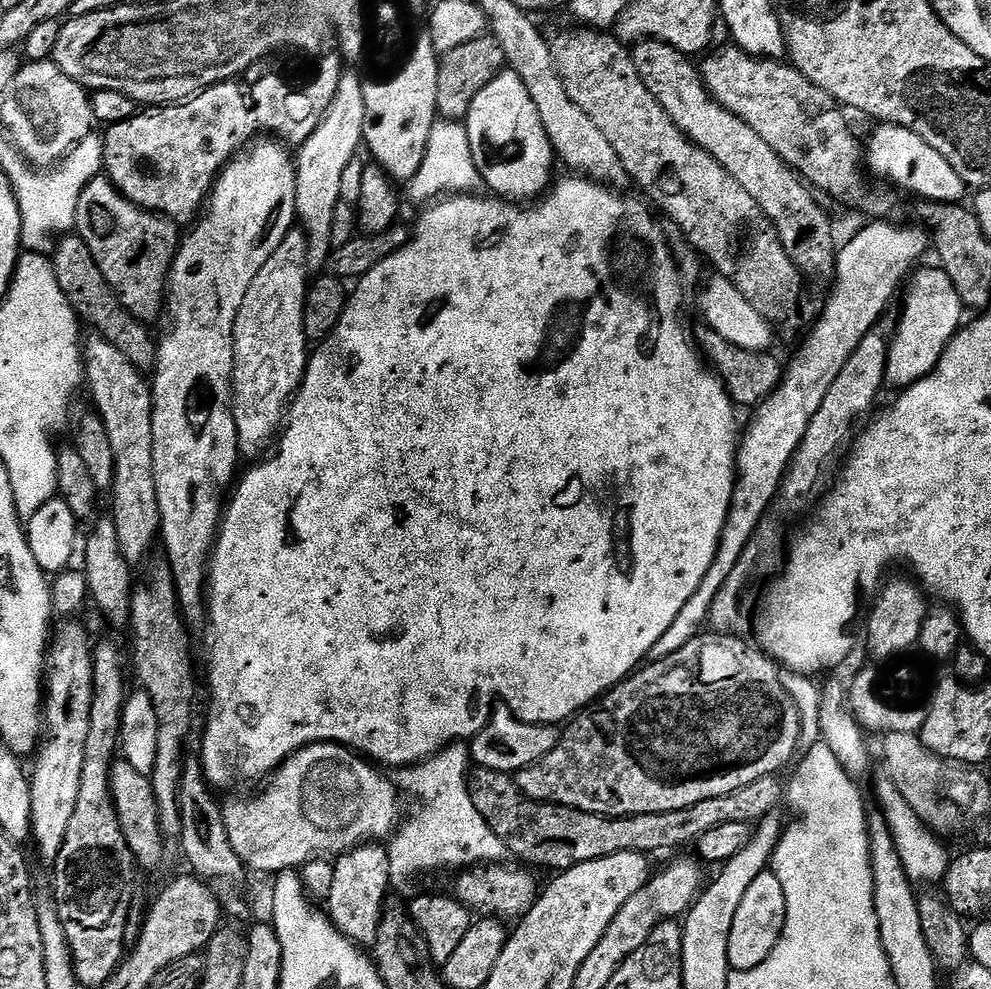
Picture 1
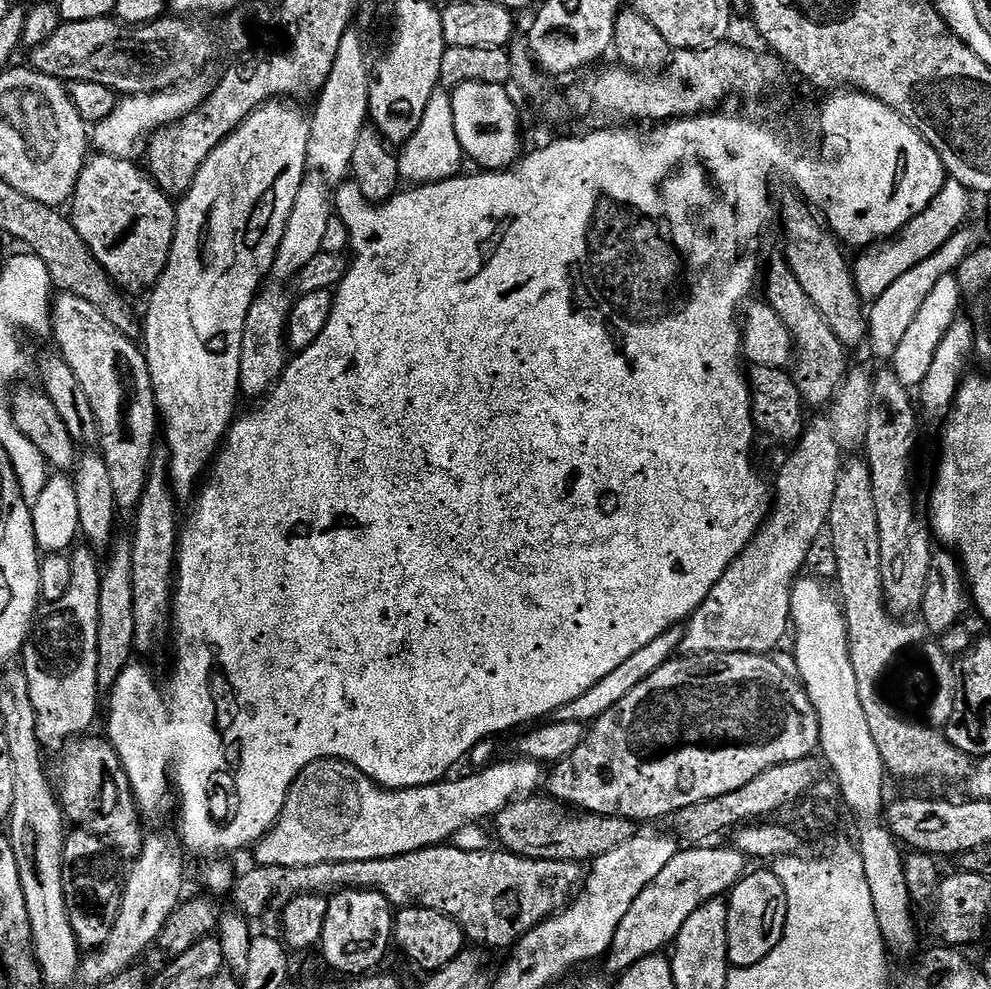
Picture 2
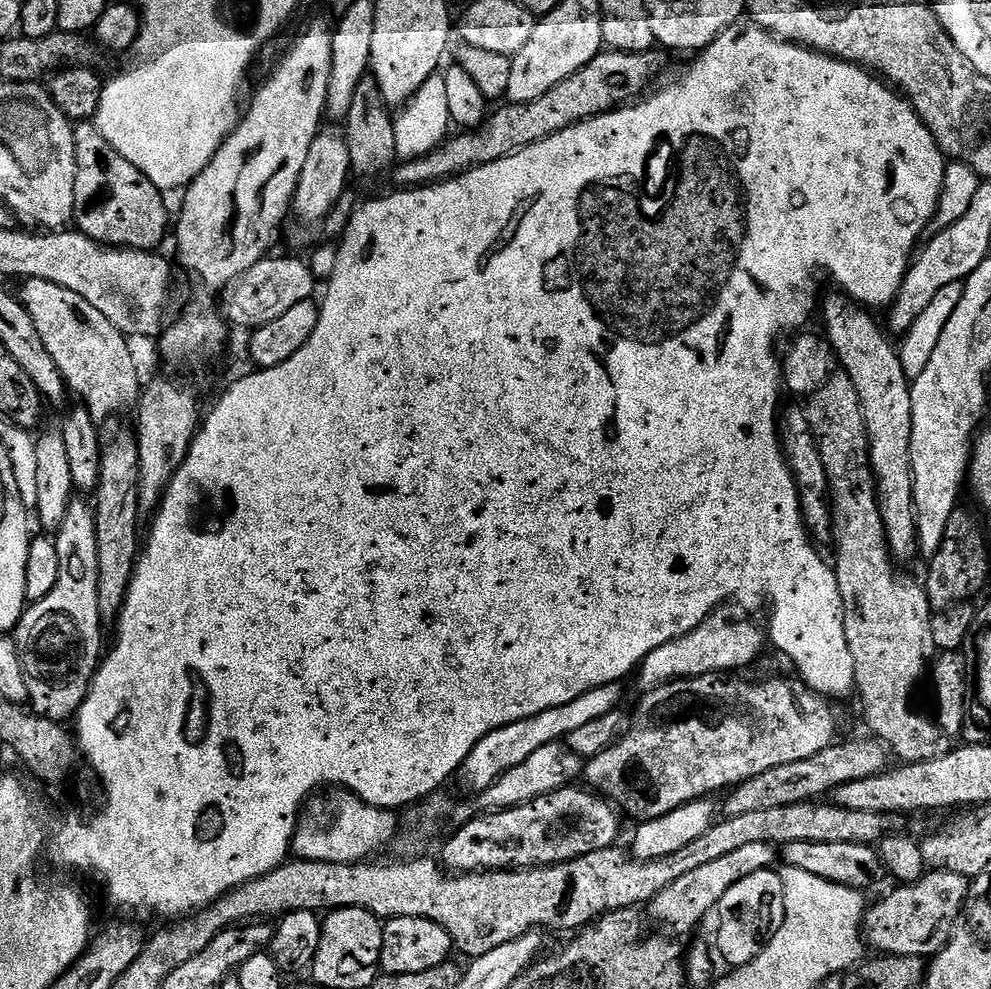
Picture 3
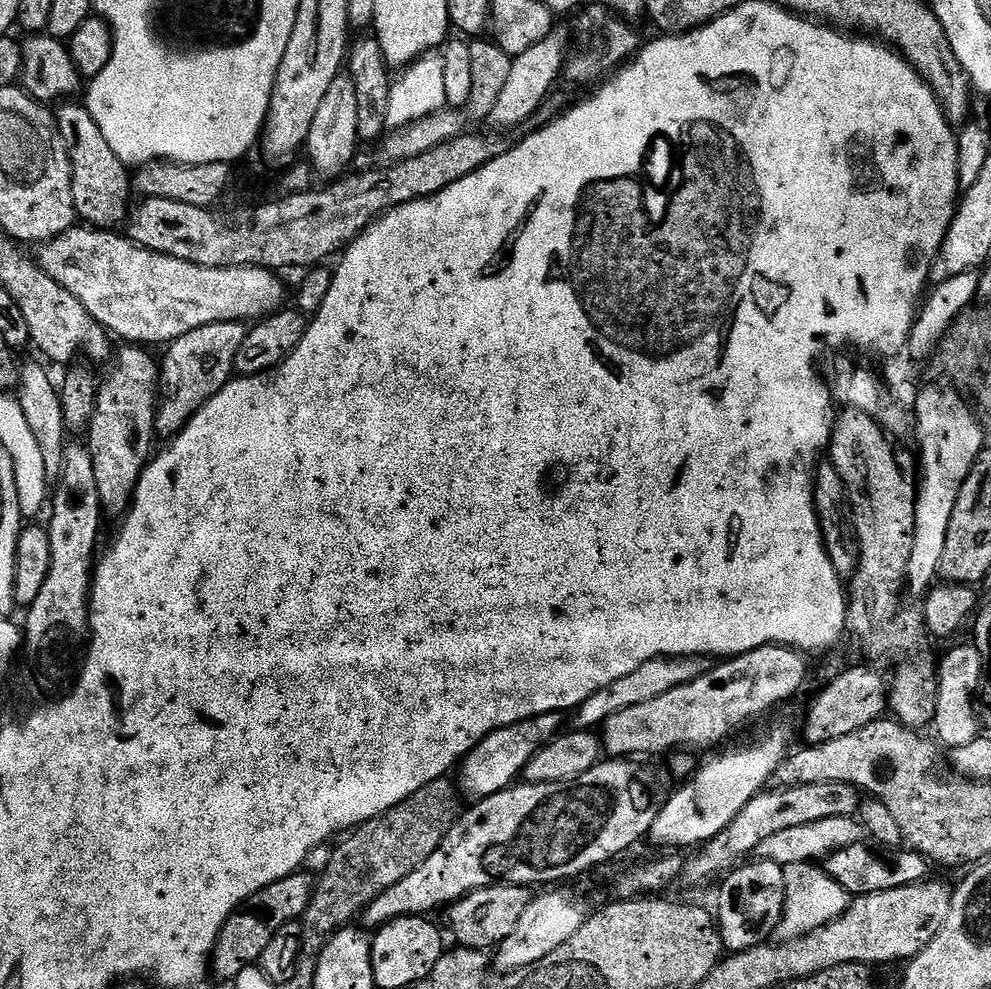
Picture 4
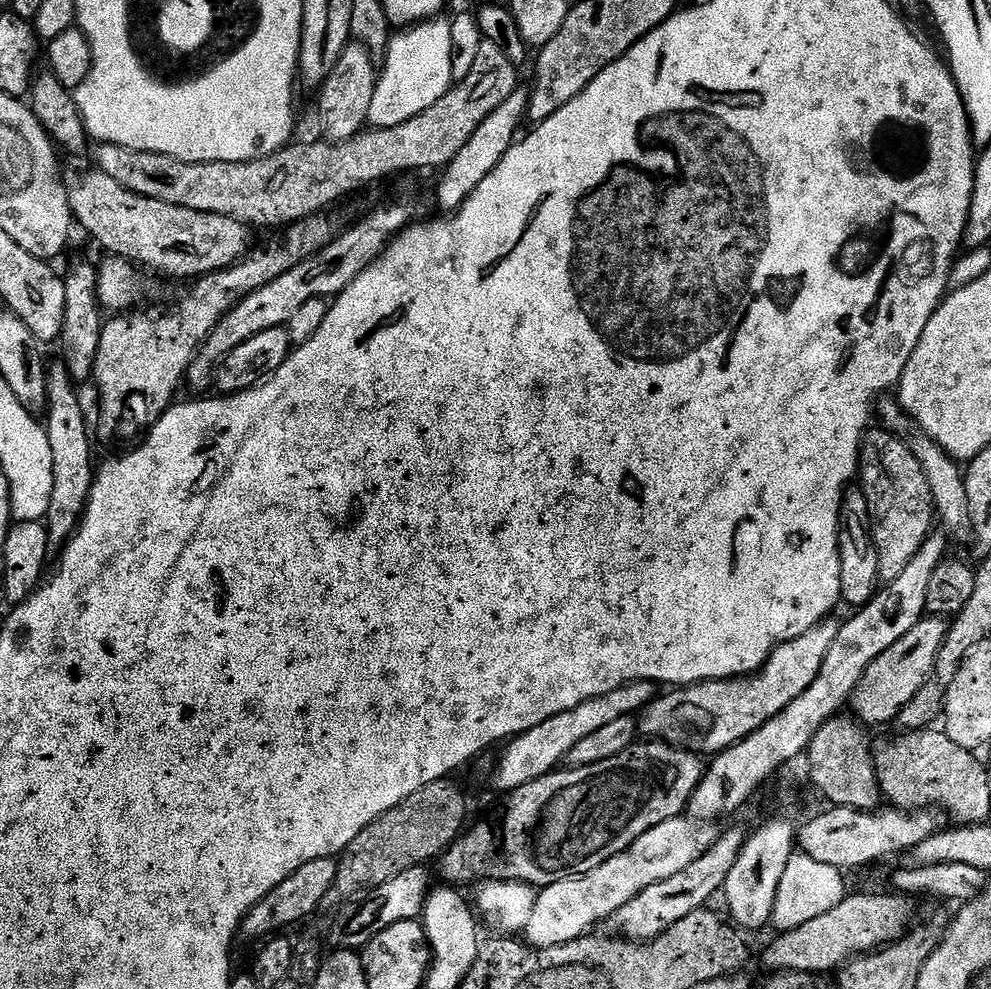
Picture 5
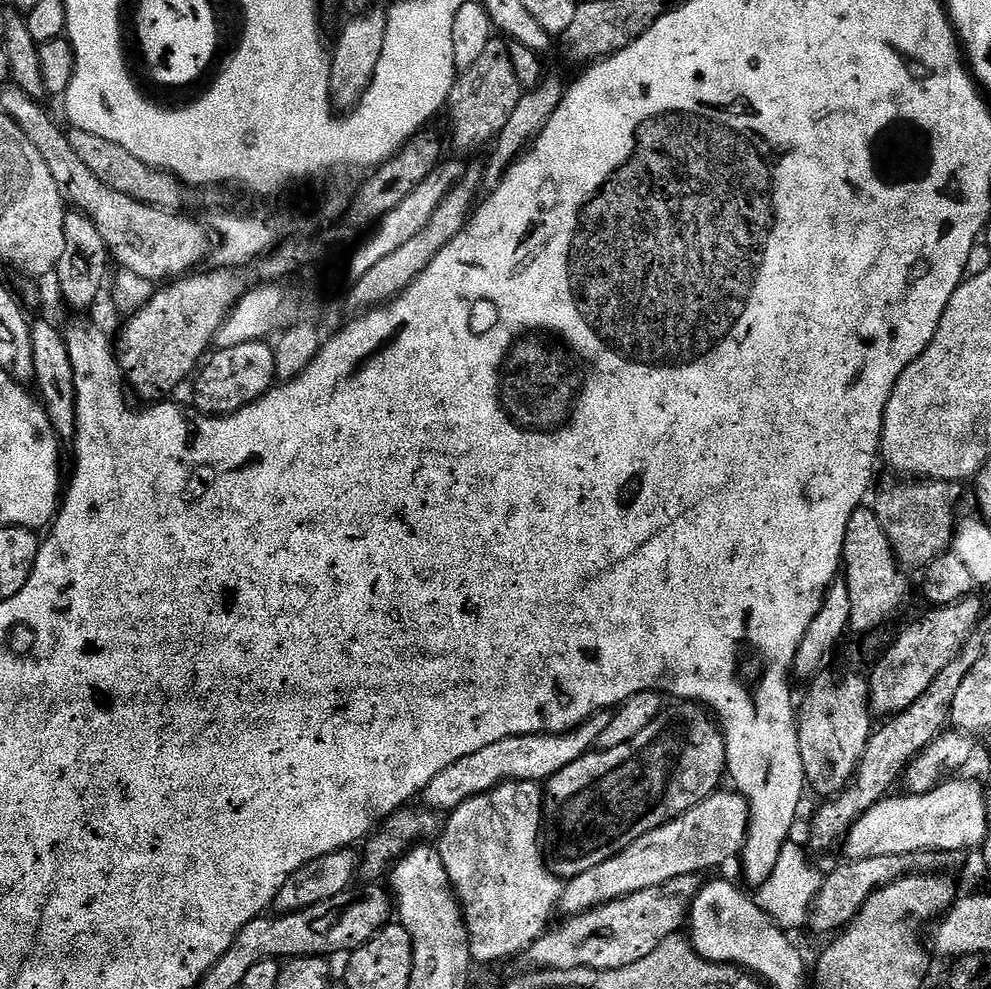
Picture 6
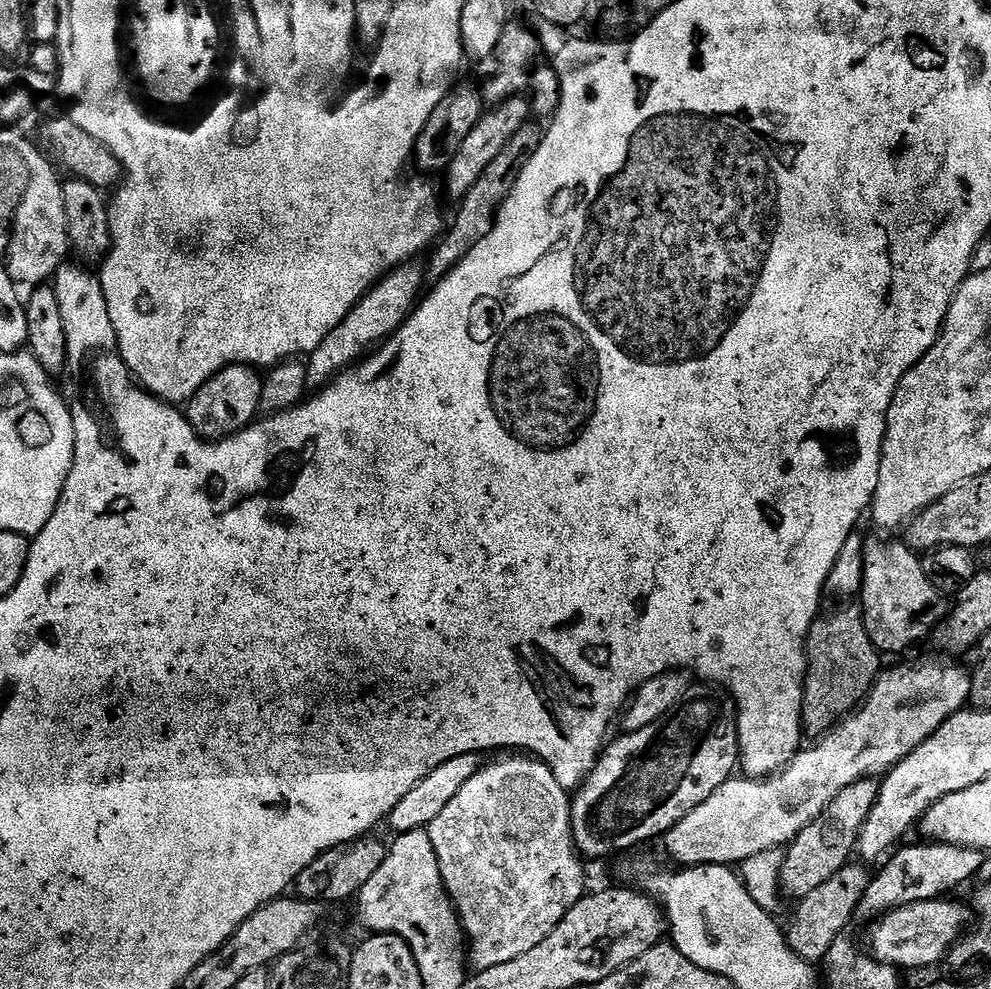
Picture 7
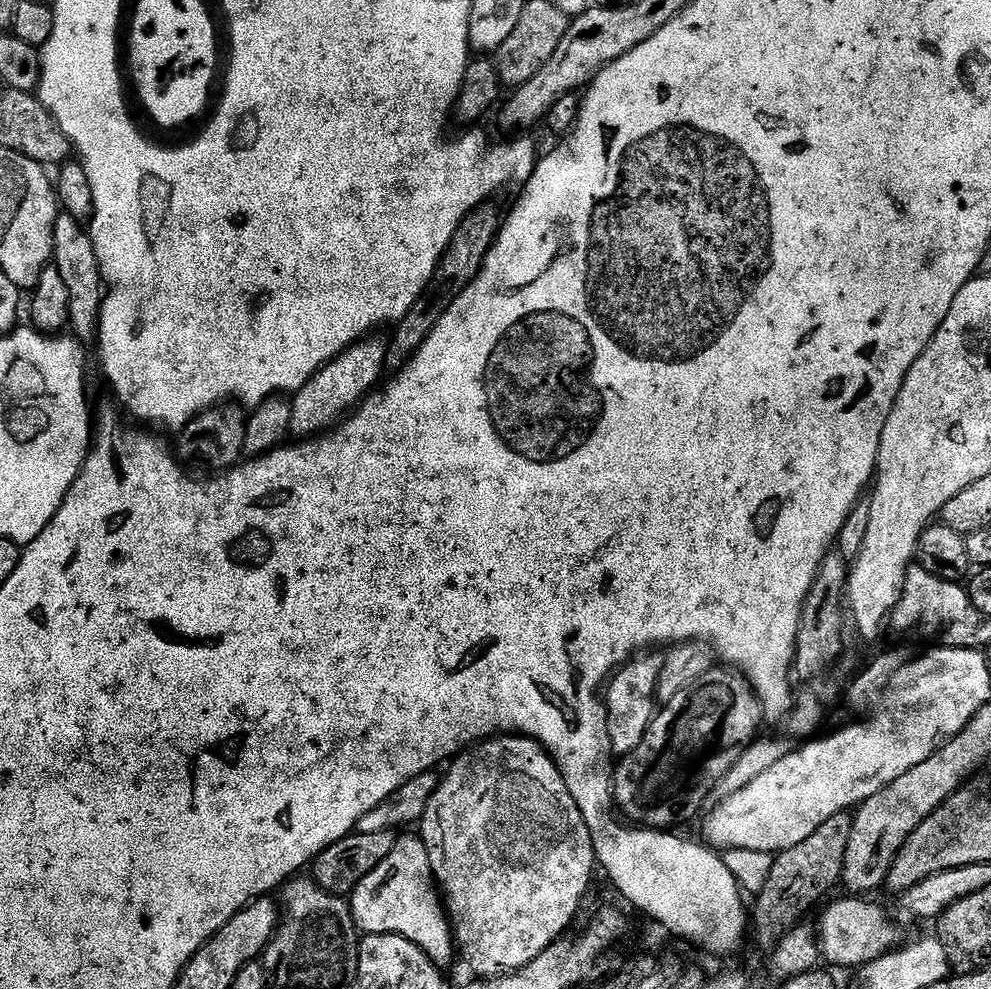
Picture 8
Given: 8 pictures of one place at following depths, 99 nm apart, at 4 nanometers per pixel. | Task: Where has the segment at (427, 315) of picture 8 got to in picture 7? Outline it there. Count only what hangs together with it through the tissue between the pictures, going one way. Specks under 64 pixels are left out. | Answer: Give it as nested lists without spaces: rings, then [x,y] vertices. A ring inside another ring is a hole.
[[[529,122],[520,127],[506,142],[506,146],[502,146],[498,158],[494,158],[494,162],[490,162],[486,170],[482,170],[482,178],[478,178],[478,182],[474,182],[474,186],[470,186],[468,193],[460,199],[457,207],[460,209],[452,220],[452,229],[449,232],[447,229],[431,249],[432,257],[429,258],[428,264],[426,263],[426,276],[429,281],[442,280],[459,260],[466,258],[466,254],[470,254],[470,250],[474,250],[478,242],[482,242],[482,238],[486,238],[486,234],[490,234],[501,206],[506,202],[510,190],[514,190],[514,182],[518,182],[518,174],[522,174],[524,164],[534,154],[534,150],[538,150],[542,128],[535,123]]]

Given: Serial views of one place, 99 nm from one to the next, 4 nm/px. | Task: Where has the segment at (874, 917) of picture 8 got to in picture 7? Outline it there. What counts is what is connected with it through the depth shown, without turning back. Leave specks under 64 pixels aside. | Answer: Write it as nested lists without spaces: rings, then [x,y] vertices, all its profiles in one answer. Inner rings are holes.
[[[952,898],[923,900],[910,906],[896,908],[886,912],[875,921],[868,932],[867,951],[878,962],[890,964],[897,970],[904,968],[928,968],[947,957],[952,945],[965,931],[968,912]]]

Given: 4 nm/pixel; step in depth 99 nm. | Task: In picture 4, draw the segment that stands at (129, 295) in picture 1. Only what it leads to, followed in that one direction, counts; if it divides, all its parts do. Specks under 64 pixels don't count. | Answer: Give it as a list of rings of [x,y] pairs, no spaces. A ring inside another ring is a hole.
[[[80,102],[61,103],[54,112],[58,134],[66,146],[72,167],[76,215],[85,225],[112,230],[125,223],[130,211],[128,199],[134,196],[134,180],[130,175],[129,165],[120,160],[114,150],[110,150],[110,142],[102,134],[99,120],[93,118],[83,103],[76,103]]]

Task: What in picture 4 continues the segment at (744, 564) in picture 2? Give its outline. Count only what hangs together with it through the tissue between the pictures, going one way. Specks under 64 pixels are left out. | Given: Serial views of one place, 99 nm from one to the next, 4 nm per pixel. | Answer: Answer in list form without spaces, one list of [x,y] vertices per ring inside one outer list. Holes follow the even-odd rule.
[[[661,658],[646,662],[638,666],[634,674],[626,674],[626,678],[618,678],[618,682],[610,682],[610,686],[602,686],[602,690],[590,694],[590,698],[575,709],[575,727],[580,730],[599,729],[613,714],[627,710],[629,706],[638,706],[641,702],[651,702],[653,698],[658,698],[658,694],[666,694],[666,690],[674,690],[686,682],[694,682],[705,671],[705,661],[700,658]]]

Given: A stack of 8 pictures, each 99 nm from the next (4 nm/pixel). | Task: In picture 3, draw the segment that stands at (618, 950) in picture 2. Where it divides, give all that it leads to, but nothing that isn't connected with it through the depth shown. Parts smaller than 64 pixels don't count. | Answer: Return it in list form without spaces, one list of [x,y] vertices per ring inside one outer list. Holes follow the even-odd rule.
[[[750,842],[739,850],[725,854],[723,858],[717,858],[716,861],[692,871],[691,874],[682,874],[678,882],[666,886],[666,890],[662,890],[662,894],[658,894],[651,902],[652,916],[656,920],[664,920],[669,933],[677,932],[672,934],[677,937],[684,936],[687,932],[694,931],[711,912],[713,915],[719,909],[722,894],[726,894],[726,890],[730,890],[734,882],[750,878],[750,874],[769,871],[775,865],[772,864],[775,860],[778,860],[778,852],[773,845],[766,842]]]

